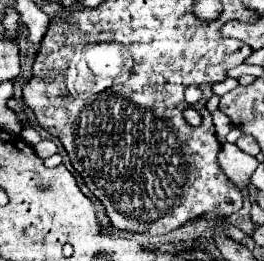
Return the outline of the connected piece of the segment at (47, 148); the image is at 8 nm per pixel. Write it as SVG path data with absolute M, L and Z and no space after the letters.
M41 141L41 143L37 143L33 149L35 149L35 153L37 153L41 159L47 159L47 157L51 157L53 153L57 153L57 145L55 145L53 141Z

